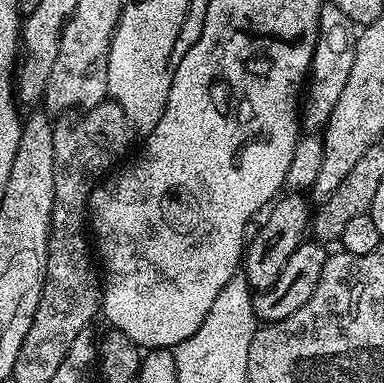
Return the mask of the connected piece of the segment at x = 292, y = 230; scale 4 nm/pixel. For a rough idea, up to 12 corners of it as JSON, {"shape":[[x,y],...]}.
{"shape":[[303,194],[270,205],[245,244],[248,288],[277,282],[308,235]]}

